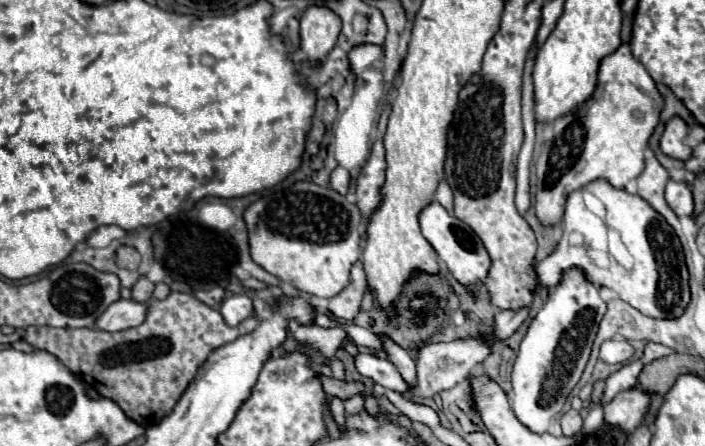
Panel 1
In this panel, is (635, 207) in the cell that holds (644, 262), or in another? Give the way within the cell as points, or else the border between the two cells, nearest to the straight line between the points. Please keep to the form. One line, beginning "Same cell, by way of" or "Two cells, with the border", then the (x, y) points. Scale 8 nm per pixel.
Same cell, by way of (632, 225)

